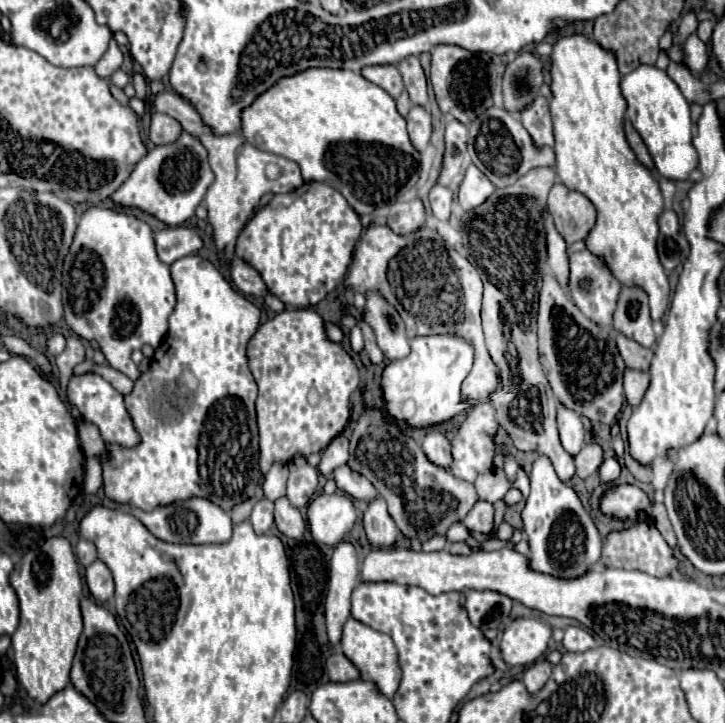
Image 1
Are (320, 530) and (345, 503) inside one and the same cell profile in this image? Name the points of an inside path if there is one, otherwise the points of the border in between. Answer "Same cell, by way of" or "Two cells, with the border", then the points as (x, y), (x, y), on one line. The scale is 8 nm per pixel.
Same cell, by way of (341, 519)

